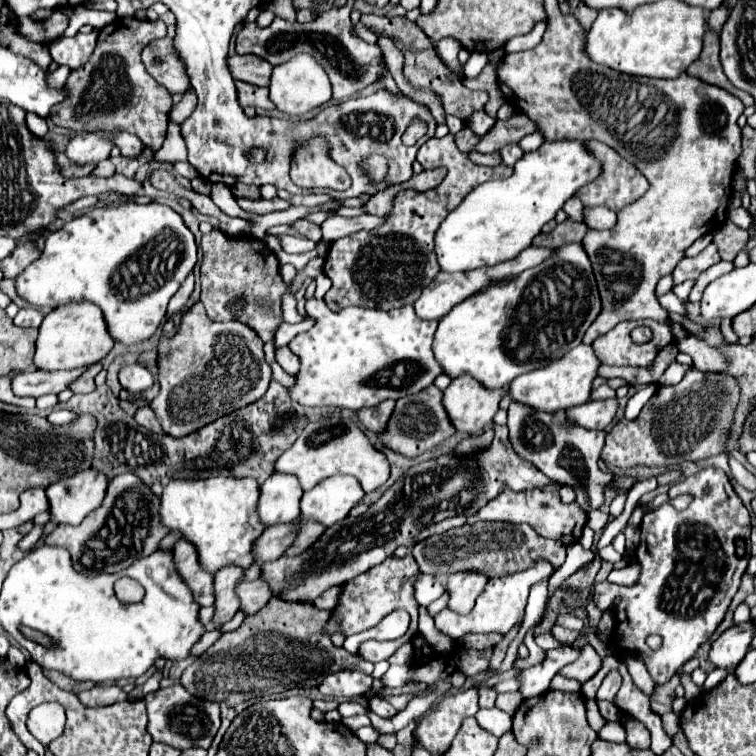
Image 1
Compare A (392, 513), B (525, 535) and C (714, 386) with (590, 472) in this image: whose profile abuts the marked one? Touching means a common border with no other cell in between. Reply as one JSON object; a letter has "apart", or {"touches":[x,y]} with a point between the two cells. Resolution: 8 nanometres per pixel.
{"A":{"touches":[527,461]},"B":"apart","C":{"touches":[603,446]}}

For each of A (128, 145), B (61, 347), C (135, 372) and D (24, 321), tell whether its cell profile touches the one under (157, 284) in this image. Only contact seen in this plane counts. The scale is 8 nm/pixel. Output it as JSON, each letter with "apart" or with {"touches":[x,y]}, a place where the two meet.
{"A":"apart","B":{"touches":[95,305]},"C":"apart","D":{"touches":[37,307]}}

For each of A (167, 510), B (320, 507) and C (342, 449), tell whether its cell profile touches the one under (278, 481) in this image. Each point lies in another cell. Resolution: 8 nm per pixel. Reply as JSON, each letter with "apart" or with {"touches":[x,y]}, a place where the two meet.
{"A":{"touches":[257,510]},"B":{"touches":[300,503]},"C":{"touches":[292,474]}}

